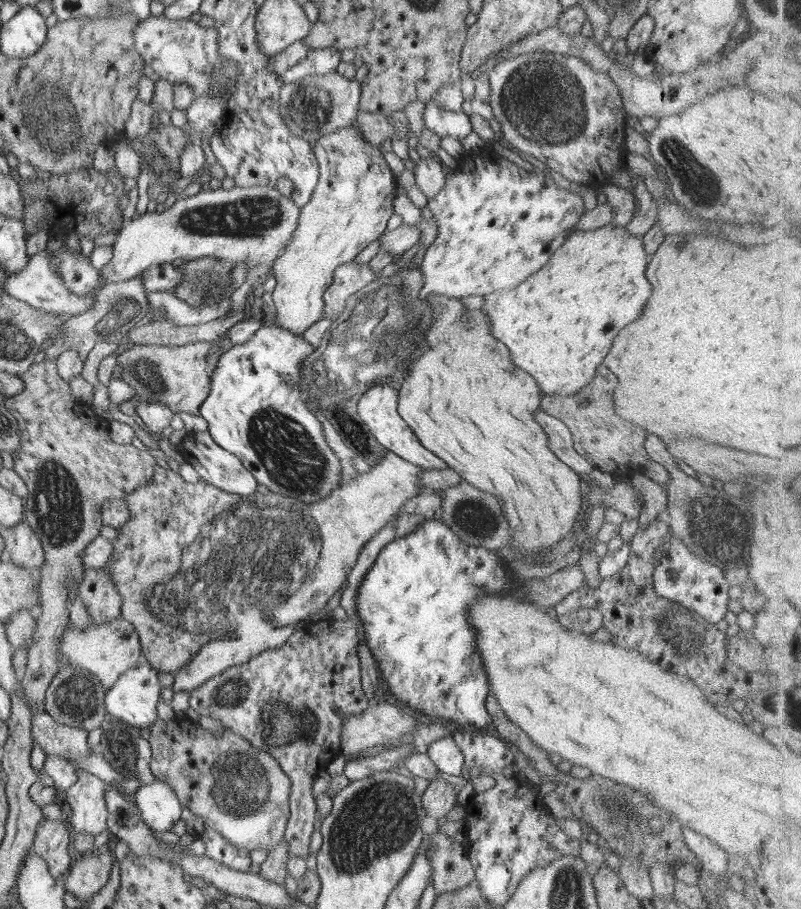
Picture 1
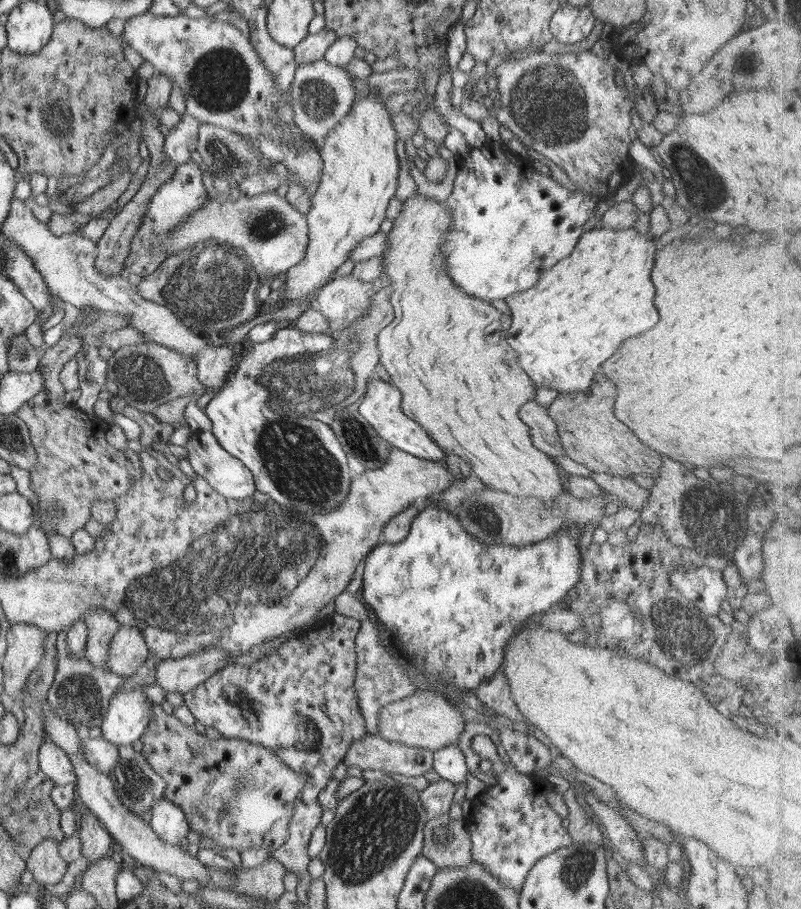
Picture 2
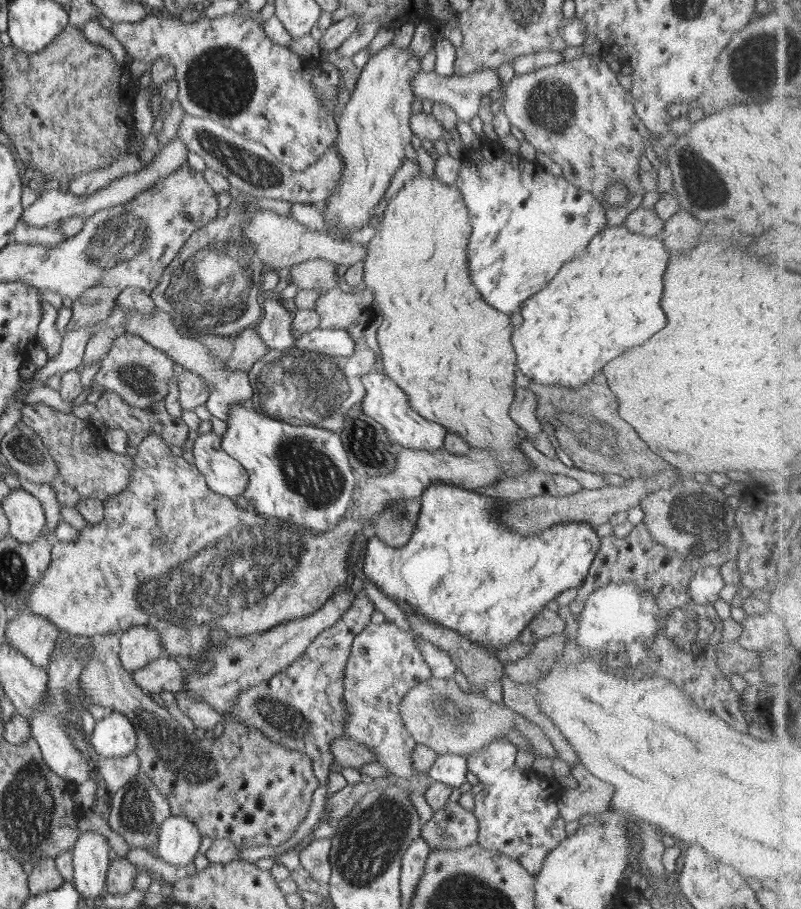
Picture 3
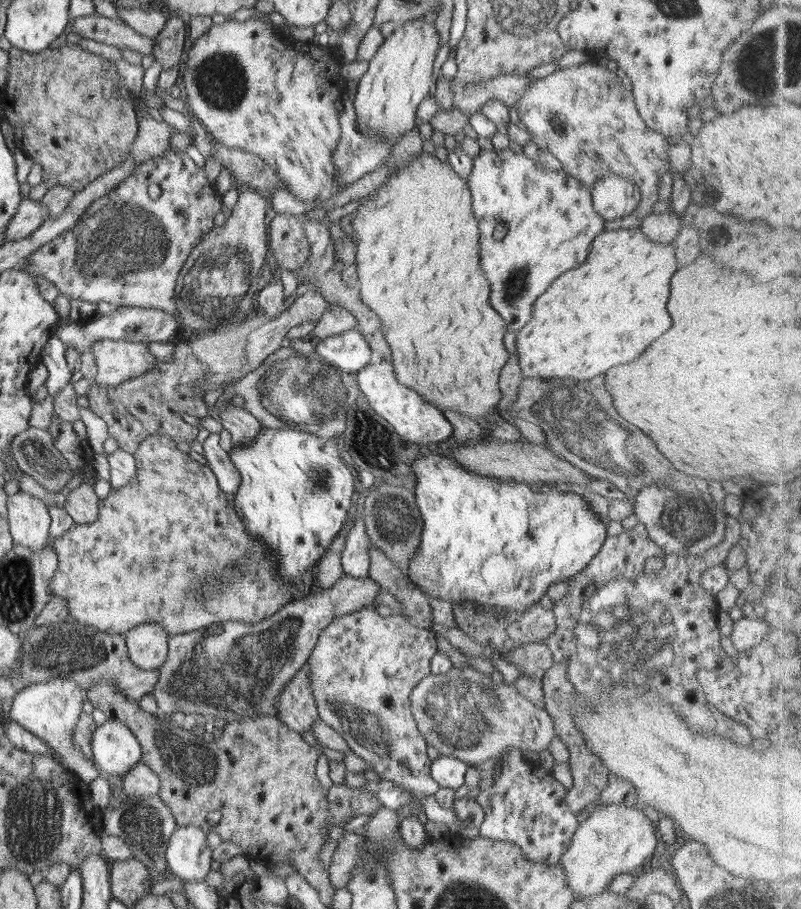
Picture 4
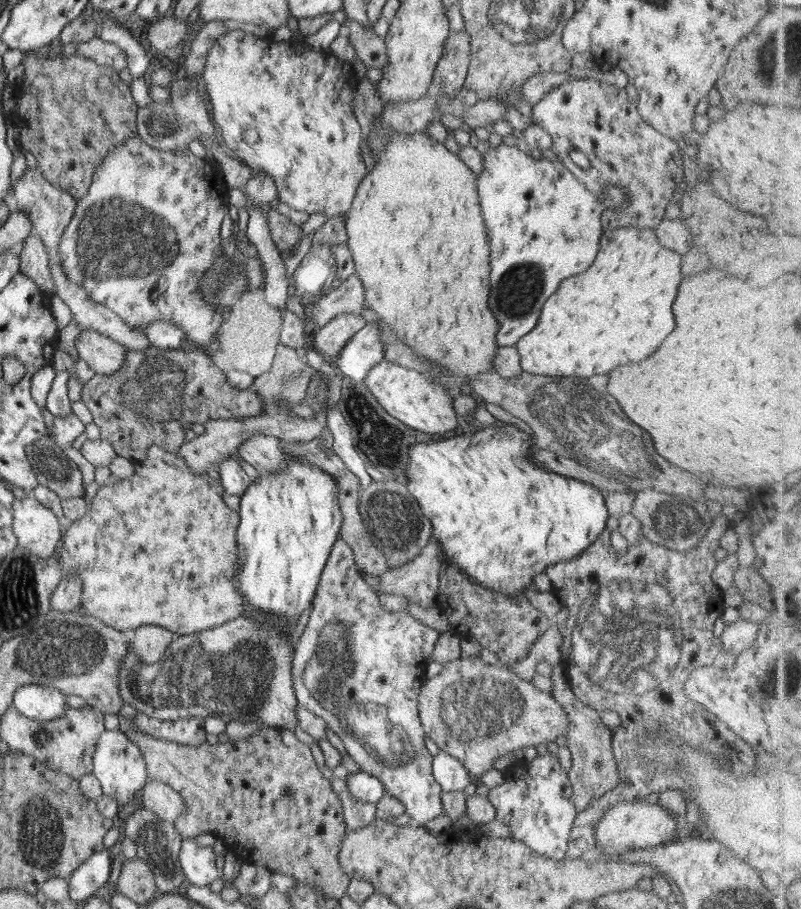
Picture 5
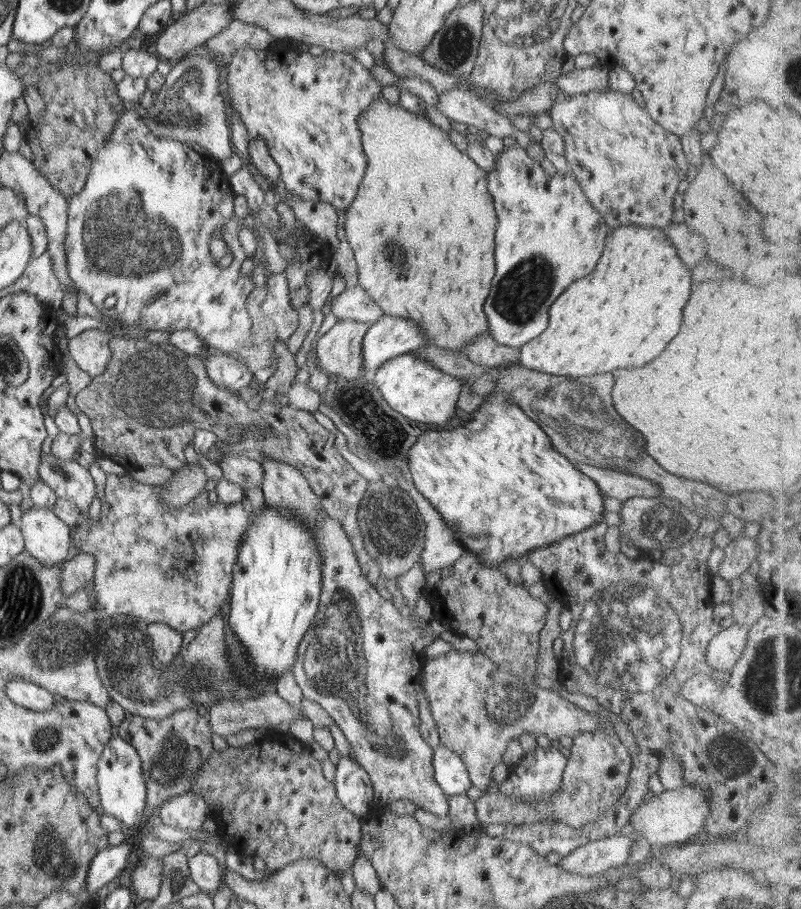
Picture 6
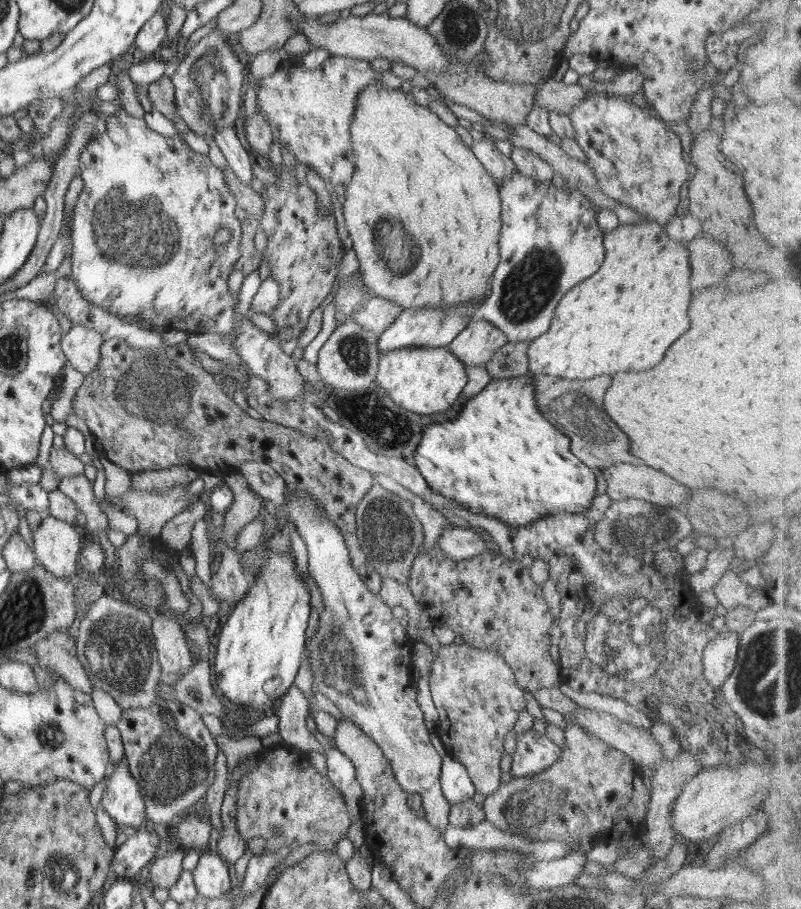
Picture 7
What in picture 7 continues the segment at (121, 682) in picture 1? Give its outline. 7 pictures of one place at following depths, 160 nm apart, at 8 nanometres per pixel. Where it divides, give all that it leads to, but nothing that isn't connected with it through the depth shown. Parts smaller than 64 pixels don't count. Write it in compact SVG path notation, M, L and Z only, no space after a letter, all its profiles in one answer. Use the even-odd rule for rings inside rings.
M126 760L112 762L113 774L104 789L101 804L123 829L143 828L147 821L145 795L136 784Z

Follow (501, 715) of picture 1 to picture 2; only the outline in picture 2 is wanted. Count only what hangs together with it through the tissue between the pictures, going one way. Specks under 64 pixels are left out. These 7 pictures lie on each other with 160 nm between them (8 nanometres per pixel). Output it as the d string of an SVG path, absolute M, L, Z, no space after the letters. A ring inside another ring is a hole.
M500 668L494 675L483 680L476 688L475 695L486 706L493 708L498 716L506 716L512 721L528 722L517 709L511 695L510 683Z

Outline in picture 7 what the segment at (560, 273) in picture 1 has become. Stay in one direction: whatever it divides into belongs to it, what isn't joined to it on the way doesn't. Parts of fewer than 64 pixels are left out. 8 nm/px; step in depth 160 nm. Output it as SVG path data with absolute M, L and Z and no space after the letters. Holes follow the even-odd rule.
M656 221L618 225L603 236L605 259L602 268L574 286L556 306L549 329L529 344L527 357L533 374L576 380L624 370L648 370L656 366L666 350L690 328L690 288L687 242L672 239Z

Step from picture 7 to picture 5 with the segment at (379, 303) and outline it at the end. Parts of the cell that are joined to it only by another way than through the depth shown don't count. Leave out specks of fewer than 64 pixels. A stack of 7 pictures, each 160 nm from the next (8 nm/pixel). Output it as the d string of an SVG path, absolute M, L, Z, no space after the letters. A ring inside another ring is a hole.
M356 274L320 299L312 300L307 308L312 330L328 324L335 316L343 313L360 315L365 306L365 289Z

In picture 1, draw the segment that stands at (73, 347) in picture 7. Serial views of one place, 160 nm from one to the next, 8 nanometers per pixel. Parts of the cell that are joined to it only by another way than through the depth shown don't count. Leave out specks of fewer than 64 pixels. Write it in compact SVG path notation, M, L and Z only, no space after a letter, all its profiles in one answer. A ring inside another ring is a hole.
M198 342L186 346L134 346L116 357L122 366L121 378L135 390L132 401L162 403L175 414L199 413L200 405L211 389L211 376L206 356L214 350L211 342Z

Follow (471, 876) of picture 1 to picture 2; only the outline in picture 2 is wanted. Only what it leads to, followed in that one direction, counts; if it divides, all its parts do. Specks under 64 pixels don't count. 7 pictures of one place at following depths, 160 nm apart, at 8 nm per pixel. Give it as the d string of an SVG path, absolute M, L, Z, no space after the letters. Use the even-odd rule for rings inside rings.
M450 815L429 817L423 828L421 852L438 869L467 867L473 862L470 831Z

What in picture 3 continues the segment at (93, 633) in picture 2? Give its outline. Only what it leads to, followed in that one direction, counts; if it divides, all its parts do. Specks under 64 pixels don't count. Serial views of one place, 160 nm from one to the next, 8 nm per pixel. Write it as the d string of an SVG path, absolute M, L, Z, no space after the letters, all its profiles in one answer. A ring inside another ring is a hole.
M110 633L106 635L95 635L93 638L90 638L91 654L89 654L89 658L84 660L83 669L81 670L81 675L79 676L79 684L81 684L81 688L85 692L85 696L87 696L87 700L89 700L90 704L94 704L94 706L103 706L107 711L116 711L125 714L130 722L134 725L134 730L137 734L137 747L135 748L135 752L138 755L140 761L140 772L142 772L146 777L150 778L157 789L164 795L164 798L169 802L169 807L171 808L172 815L183 815L188 818L190 822L193 822L198 830L204 835L208 836L214 841L216 840L228 840L232 841L236 846L243 847L249 846L280 846L280 844L284 844L289 838L292 838L292 835L296 830L298 830L298 826L302 824L303 820L306 818L306 814L308 814L308 810L310 808L310 802L312 800L312 796L314 796L314 790L318 788L320 782L314 776L314 772L312 770L312 759L306 753L292 750L286 748L284 745L278 744L277 742L271 741L261 730L252 728L247 722L244 722L242 719L233 719L230 717L224 724L223 735L221 737L216 737L214 740L214 764L204 764L202 762L202 756L204 754L208 754L206 758L210 760L210 752L206 750L204 752L204 748L200 748L200 740L194 733L189 733L181 727L170 715L165 706L160 706L158 703L152 700L152 697L145 693L139 686L136 686L135 679L133 678L133 674L129 673L121 663L119 659L119 650L120 650L120 638L121 633Z

